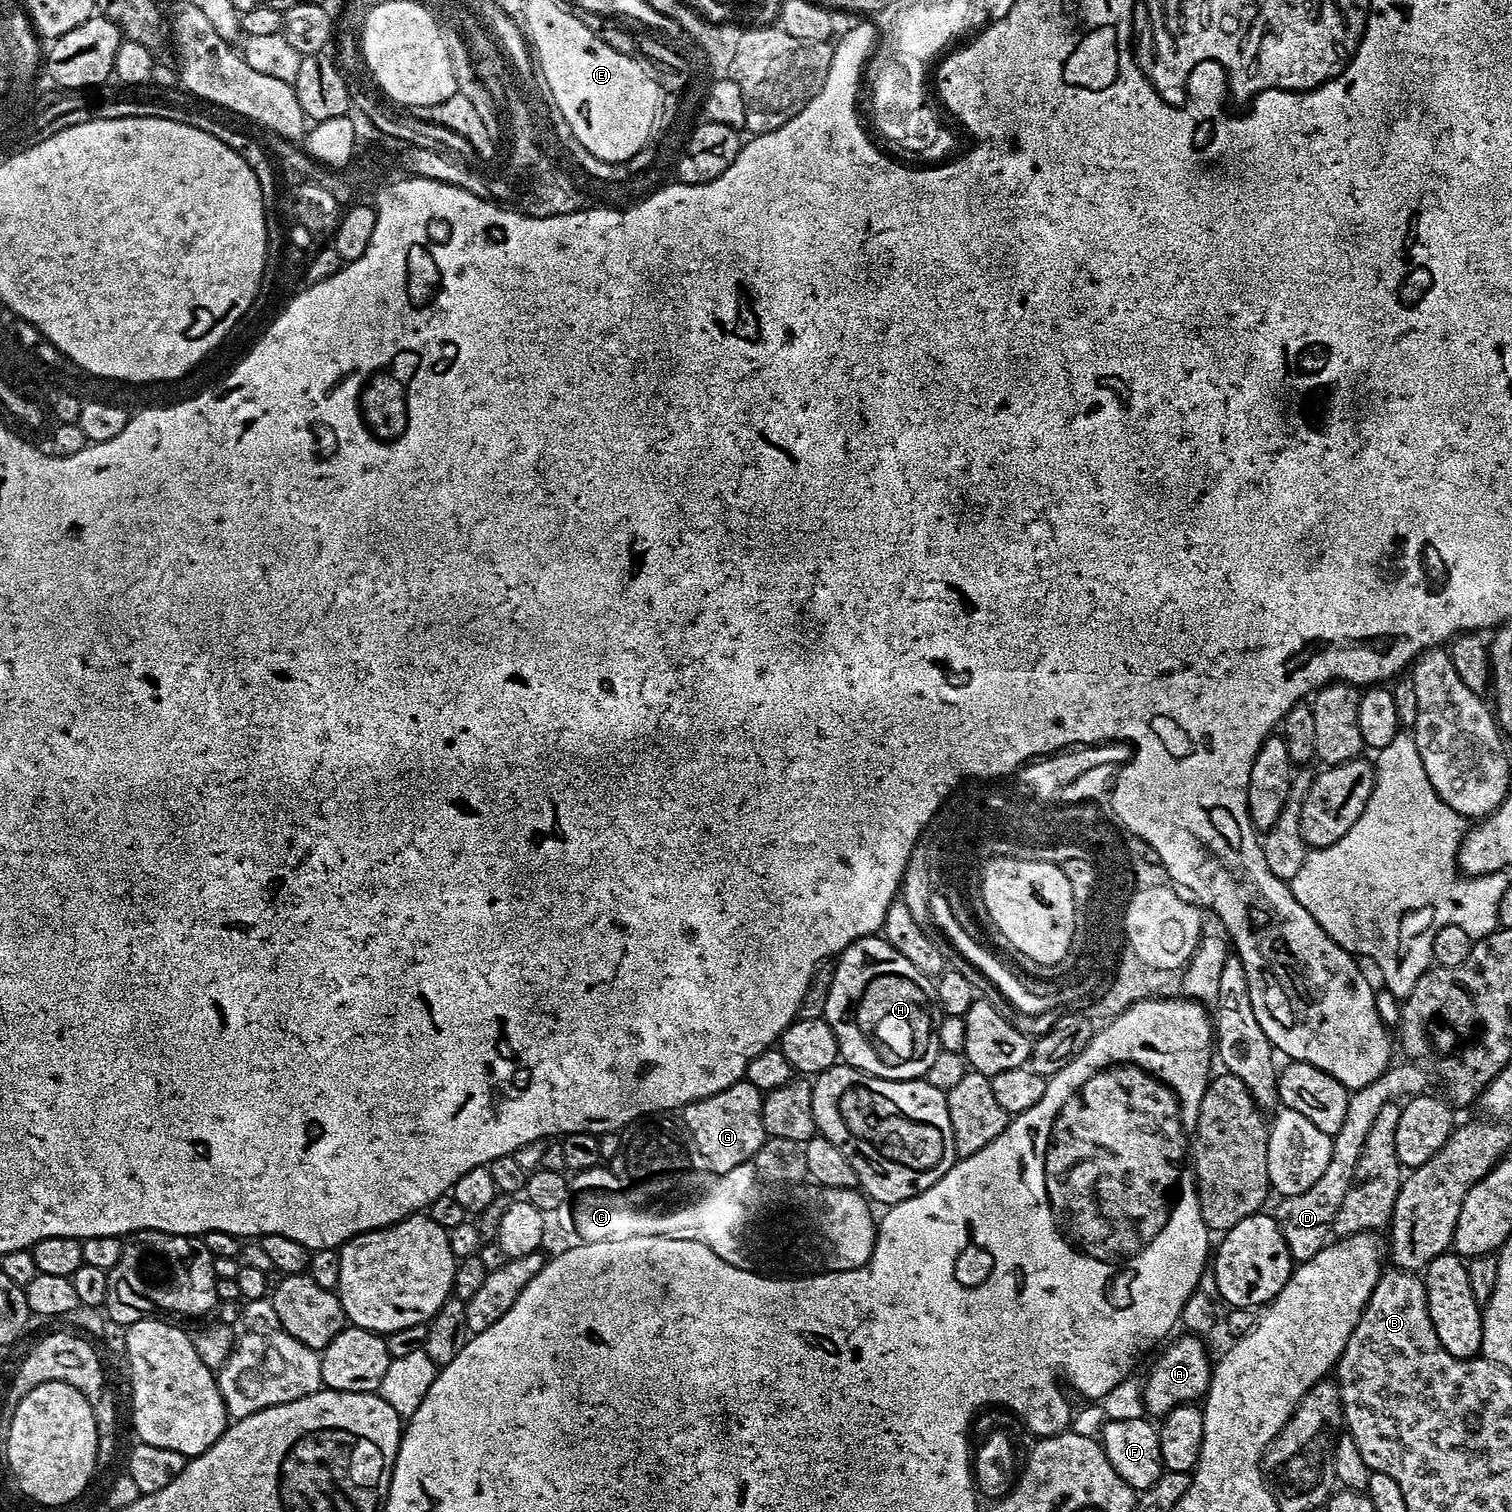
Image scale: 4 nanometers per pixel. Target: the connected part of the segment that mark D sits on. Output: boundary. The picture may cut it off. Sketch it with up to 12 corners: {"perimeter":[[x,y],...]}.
{"perimeter":[[1393,1063],[1349,1095],[1326,1174],[1274,1209],[1293,1261],[1329,1244],[1366,1136],[1387,1104],[1427,1089],[1427,1067]]}

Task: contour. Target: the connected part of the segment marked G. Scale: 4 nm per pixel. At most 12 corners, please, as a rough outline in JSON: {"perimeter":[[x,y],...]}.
{"perimeter":[[743,1079],[682,1124],[717,1177],[764,1145],[764,1097]]}

